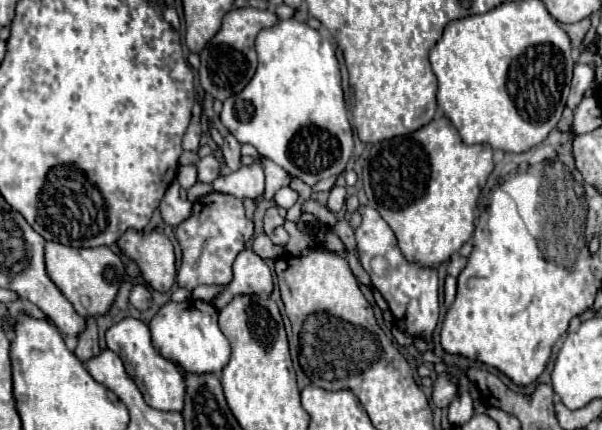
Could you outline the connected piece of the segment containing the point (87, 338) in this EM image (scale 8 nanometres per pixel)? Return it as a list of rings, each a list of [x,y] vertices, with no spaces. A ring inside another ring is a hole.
[[[94,317],[86,319],[86,329],[78,335],[78,347],[76,347],[74,353],[84,363],[90,357],[100,353],[100,347],[98,347],[98,329],[96,329],[96,319]]]

